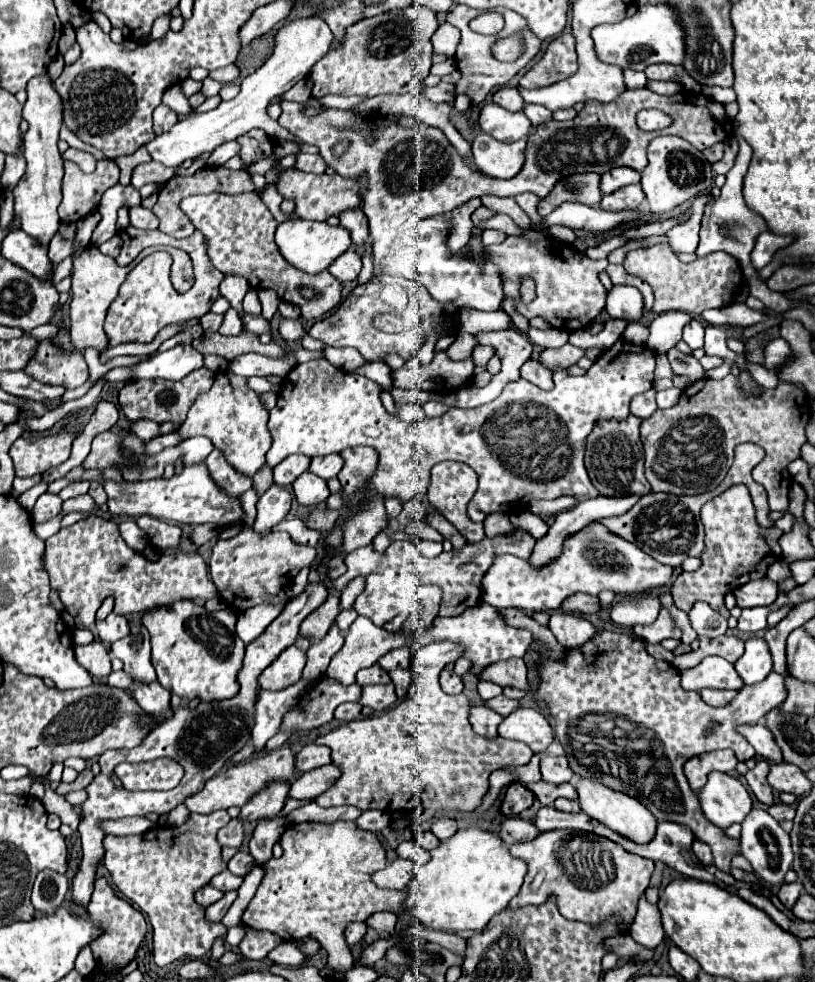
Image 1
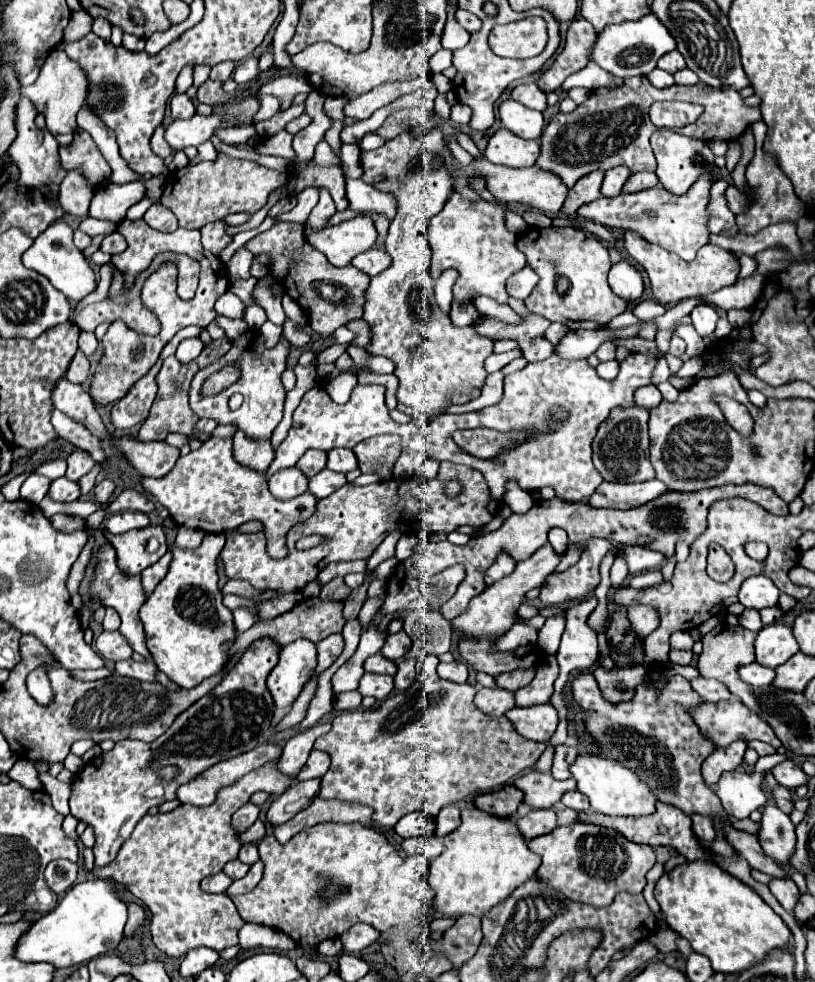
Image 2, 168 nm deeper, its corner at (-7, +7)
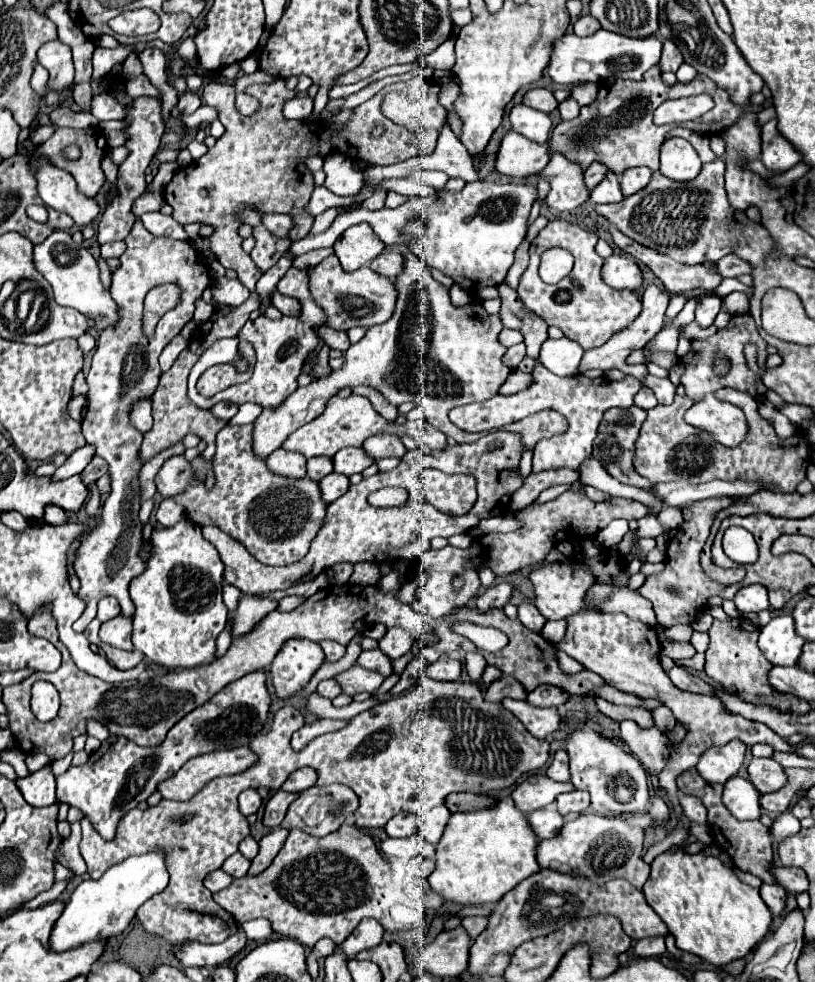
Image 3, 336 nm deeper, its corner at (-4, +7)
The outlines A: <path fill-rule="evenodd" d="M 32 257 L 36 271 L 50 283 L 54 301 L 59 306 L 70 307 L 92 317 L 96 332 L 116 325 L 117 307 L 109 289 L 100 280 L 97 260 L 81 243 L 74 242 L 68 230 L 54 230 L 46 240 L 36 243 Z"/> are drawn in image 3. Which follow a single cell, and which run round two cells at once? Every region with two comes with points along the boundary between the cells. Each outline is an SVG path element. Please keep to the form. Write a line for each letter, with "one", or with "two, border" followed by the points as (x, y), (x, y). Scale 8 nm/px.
A: one

